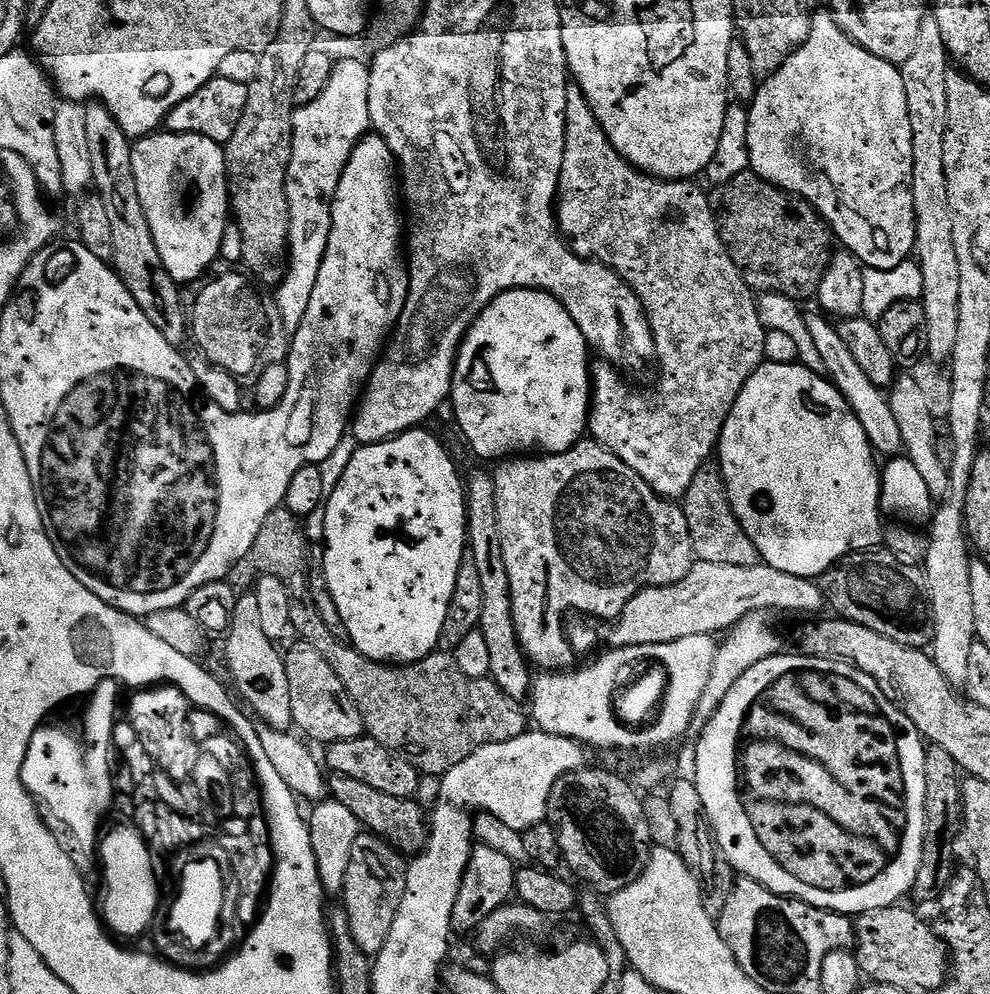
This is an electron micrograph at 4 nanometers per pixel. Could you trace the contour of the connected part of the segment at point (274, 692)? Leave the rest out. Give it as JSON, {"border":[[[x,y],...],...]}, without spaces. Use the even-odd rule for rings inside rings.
{"border":[[[254,594],[241,595],[237,599],[230,626],[223,640],[224,660],[228,663],[229,674],[232,675],[231,687],[235,695],[243,701],[246,708],[248,703],[247,711],[263,727],[279,732],[289,731],[293,722],[290,714],[290,682],[286,682],[284,658],[281,649],[276,649],[279,647],[270,638],[266,638],[265,632],[262,631],[258,598]]]}

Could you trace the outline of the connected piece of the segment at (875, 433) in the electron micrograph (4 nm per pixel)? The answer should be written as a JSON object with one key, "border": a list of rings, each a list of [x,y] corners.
{"border":[[[813,310],[812,313],[807,313],[804,316],[804,325],[808,327],[808,333],[813,338],[813,349],[817,351],[822,368],[824,364],[823,371],[827,373],[837,390],[846,398],[846,402],[852,407],[852,413],[856,415],[858,422],[862,422],[862,430],[866,430],[873,449],[877,453],[885,452],[885,457],[895,457],[902,448],[900,431],[898,430],[898,422],[894,422],[894,414],[881,389],[876,388],[866,378],[866,374],[862,374],[858,362],[854,362],[854,358],[851,357],[850,350],[846,350],[846,342],[842,342],[842,338],[838,338],[836,324],[829,317]]]}

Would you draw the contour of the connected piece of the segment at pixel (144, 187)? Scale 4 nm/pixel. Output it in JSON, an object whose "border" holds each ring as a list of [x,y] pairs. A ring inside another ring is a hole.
{"border":[[[164,130],[137,139],[132,146],[132,161],[138,198],[142,198],[142,210],[146,210],[146,222],[150,222],[154,246],[158,246],[158,254],[162,254],[162,266],[166,266],[170,278],[174,278],[177,284],[187,286],[191,280],[198,279],[212,263],[217,263],[223,232],[230,227],[224,149],[210,138],[179,136],[176,132]]]}

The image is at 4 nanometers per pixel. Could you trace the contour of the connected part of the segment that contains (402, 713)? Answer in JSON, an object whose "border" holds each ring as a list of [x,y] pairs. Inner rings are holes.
{"border":[[[309,614],[304,624],[299,624],[294,628],[294,632],[300,635],[297,637],[314,650],[318,650],[318,654],[322,654],[326,662],[330,662],[330,670],[334,670],[334,674],[342,678],[342,686],[346,686],[350,698],[354,698],[362,714],[365,733],[391,752],[408,757],[425,777],[443,778],[450,769],[458,766],[458,762],[466,762],[466,758],[470,758],[470,754],[474,754],[482,746],[510,742],[529,727],[529,717],[525,709],[524,712],[520,709],[523,707],[517,701],[511,700],[490,678],[466,678],[466,674],[458,670],[458,662],[453,653],[437,650],[429,656],[423,656],[415,664],[393,666],[388,662],[372,660],[369,656],[357,652],[351,643],[334,638],[333,634],[326,630],[321,618],[315,614]]]}

